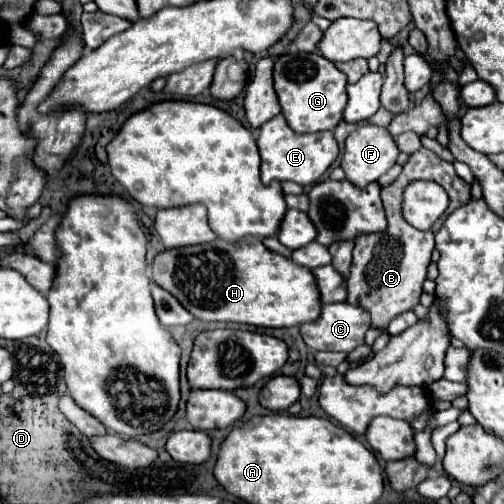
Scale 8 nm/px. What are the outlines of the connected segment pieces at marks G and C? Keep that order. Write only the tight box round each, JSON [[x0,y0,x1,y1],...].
[[274,51,348,133],[300,301,370,353]]

